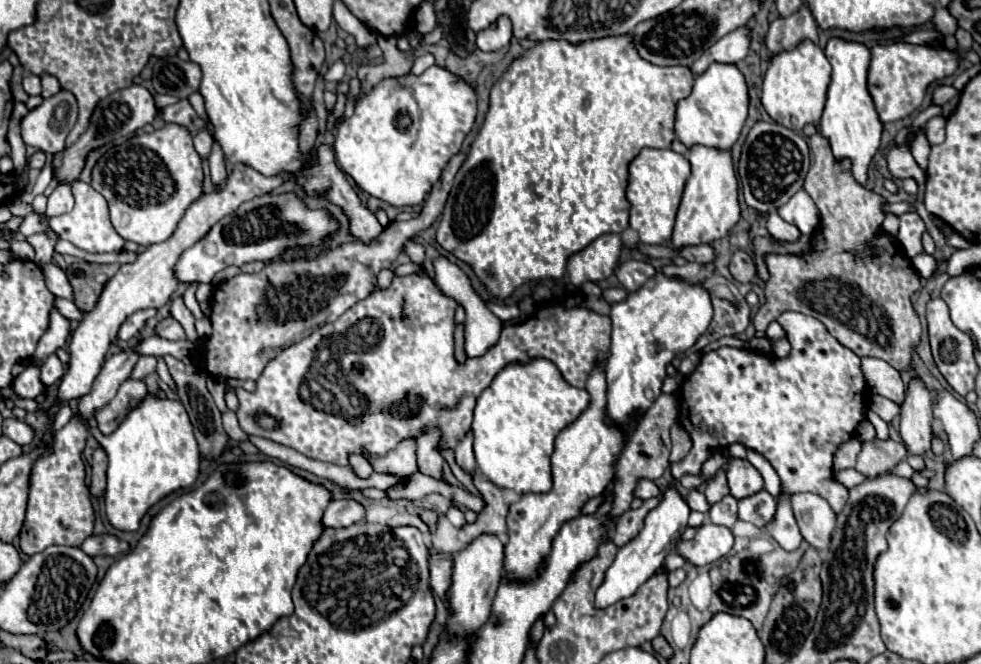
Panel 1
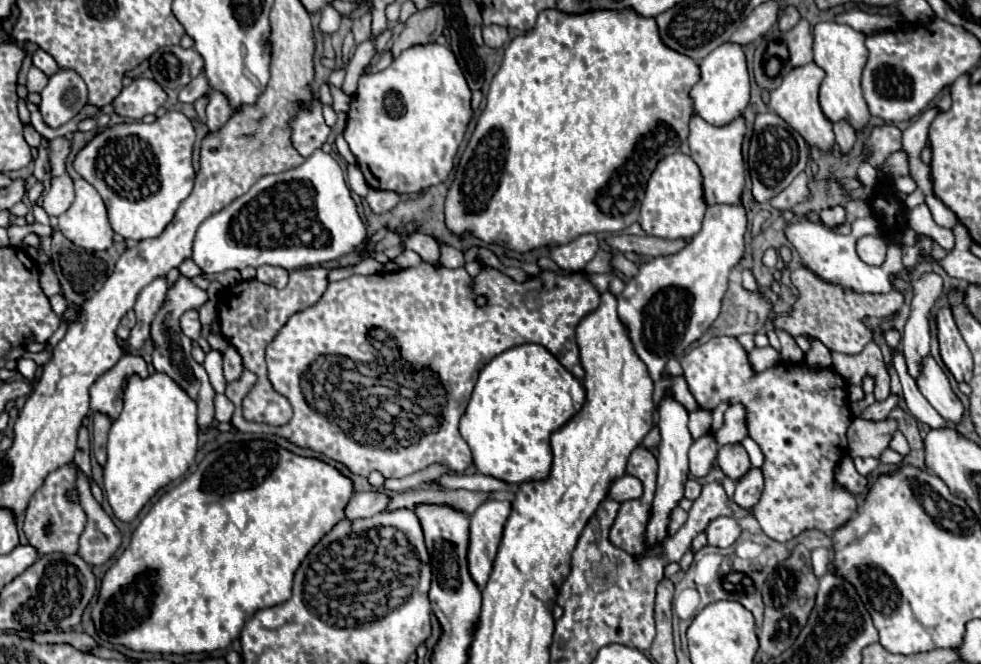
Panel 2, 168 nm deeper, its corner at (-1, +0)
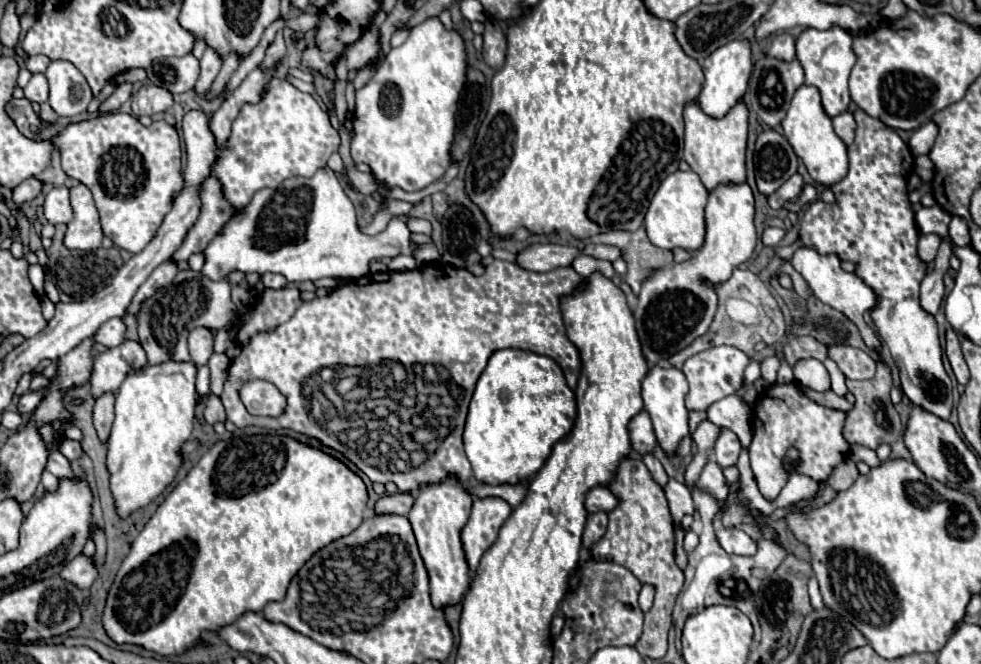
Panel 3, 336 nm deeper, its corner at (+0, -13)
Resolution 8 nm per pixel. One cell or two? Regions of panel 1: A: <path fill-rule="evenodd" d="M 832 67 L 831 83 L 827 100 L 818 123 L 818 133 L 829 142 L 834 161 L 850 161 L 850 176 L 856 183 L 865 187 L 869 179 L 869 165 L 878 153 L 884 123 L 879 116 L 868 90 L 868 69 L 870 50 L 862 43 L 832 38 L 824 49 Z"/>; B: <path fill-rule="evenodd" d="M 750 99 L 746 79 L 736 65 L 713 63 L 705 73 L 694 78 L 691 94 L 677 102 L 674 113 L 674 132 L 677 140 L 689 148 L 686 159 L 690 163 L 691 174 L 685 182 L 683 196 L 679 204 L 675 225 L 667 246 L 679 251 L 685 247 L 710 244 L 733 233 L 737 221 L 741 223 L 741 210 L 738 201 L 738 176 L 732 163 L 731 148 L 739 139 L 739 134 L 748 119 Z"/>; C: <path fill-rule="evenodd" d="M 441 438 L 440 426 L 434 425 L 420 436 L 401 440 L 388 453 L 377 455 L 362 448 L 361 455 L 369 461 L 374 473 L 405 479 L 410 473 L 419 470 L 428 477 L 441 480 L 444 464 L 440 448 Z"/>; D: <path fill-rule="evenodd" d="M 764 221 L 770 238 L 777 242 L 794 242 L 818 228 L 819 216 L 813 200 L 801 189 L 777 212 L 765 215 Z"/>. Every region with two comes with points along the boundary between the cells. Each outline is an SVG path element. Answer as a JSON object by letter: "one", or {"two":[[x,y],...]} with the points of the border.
{"A":"one","B":{"two":[[689,148],[701,144],[714,150],[729,152]]},"C":{"two":[[418,436],[415,440],[415,460],[418,469]]},"D":{"two":[[777,212],[784,220],[792,224],[801,235]]}}

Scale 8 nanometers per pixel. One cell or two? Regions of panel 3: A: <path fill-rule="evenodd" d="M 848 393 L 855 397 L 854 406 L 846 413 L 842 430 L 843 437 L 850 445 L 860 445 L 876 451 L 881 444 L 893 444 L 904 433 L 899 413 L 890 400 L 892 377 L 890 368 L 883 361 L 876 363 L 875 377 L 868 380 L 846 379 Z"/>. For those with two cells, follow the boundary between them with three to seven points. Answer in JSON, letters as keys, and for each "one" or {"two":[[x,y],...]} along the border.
{"A":"one"}

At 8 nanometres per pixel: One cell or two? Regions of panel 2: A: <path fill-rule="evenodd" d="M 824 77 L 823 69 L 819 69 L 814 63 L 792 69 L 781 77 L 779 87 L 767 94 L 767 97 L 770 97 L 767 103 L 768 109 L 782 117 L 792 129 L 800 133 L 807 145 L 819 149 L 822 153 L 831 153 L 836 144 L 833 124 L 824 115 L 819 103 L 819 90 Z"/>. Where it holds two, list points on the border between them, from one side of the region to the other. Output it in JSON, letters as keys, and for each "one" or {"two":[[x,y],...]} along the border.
{"A":"one"}

